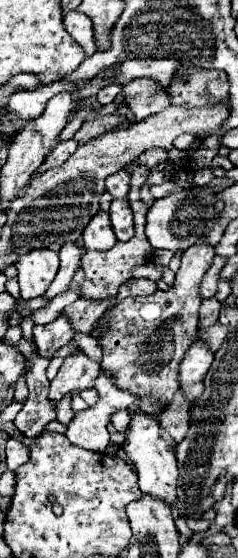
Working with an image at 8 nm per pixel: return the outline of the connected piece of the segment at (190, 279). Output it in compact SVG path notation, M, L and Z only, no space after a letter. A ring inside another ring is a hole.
M196 243L182 255L174 285L166 291L158 289L146 297L126 297L108 311L108 327L98 337L102 345L102 371L106 371L116 387L122 387L134 397L164 399L172 403L178 391L180 361L196 337L200 309L200 281L212 265L214 249L208 243Z

